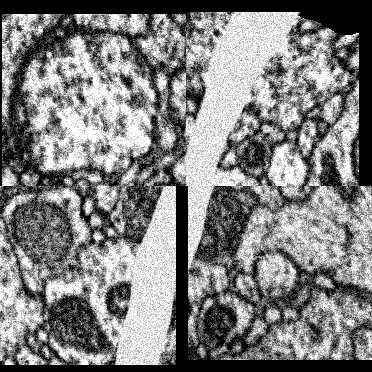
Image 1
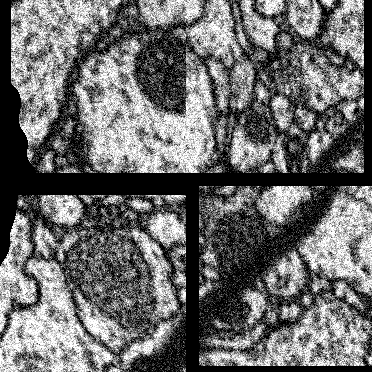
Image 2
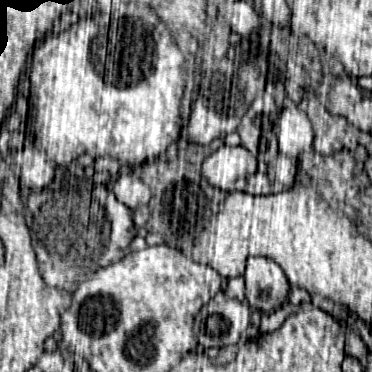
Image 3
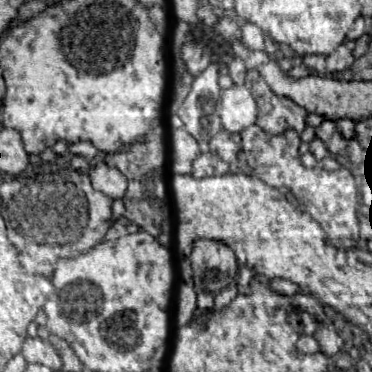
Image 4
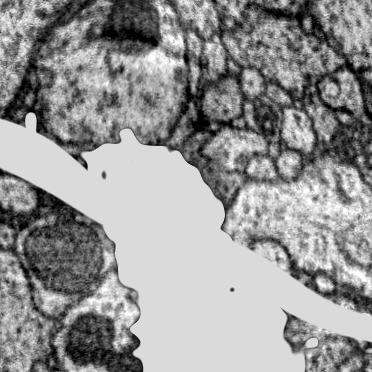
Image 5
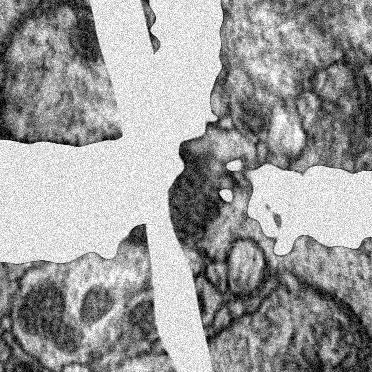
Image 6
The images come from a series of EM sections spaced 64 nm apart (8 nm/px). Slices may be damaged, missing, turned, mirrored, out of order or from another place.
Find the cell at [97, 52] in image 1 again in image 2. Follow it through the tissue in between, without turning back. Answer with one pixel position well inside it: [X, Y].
[161, 112]

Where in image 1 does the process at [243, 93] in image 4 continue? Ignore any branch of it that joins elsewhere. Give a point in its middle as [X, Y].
[288, 171]

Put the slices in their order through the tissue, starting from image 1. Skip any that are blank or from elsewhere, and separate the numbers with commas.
1, 6, 5, 2, 3, 4

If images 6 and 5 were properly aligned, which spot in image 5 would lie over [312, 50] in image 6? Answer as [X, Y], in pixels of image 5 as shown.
[317, 55]

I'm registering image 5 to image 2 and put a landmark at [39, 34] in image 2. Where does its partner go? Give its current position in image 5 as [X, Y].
[1, 12]

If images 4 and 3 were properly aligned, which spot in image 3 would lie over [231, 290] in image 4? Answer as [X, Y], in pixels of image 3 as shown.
[284, 309]

